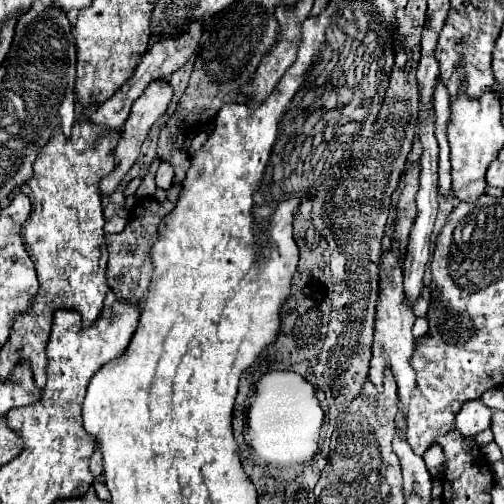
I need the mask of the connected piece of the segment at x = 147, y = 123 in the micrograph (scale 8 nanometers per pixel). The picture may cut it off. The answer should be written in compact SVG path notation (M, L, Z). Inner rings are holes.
M152 80L152 82L148 84L148 88L144 90L144 94L132 104L132 112L130 112L130 116L128 116L128 120L126 120L126 124L124 124L124 128L122 128L122 138L118 140L118 146L114 148L116 168L114 168L112 174L108 174L106 178L102 178L102 182L100 182L100 190L102 190L104 196L112 194L112 192L116 190L118 182L120 182L120 180L126 176L126 172L132 168L132 164L136 162L136 158L138 158L138 154L140 154L140 146L142 146L142 142L144 142L148 130L150 130L152 124L166 112L168 104L170 104L170 100L172 100L172 94L174 94L174 90L172 90L172 86L170 86L166 80Z

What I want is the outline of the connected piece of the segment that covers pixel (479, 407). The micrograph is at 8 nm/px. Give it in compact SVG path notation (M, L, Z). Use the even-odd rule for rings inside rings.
M478 398L464 402L462 410L456 416L456 428L464 436L476 436L478 432L490 428L490 422L492 422L492 410Z

